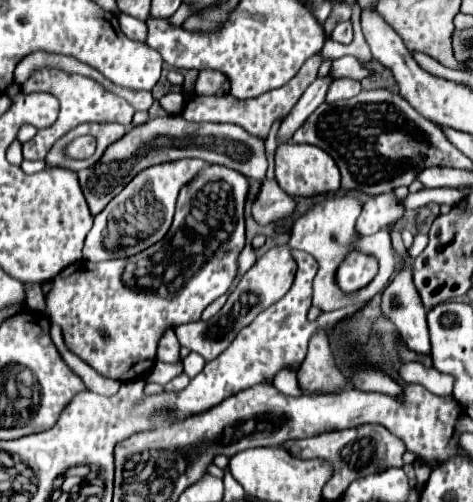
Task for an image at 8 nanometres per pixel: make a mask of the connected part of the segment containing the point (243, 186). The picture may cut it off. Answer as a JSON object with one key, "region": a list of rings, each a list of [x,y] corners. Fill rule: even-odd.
{"region":[[[206,164],[188,184],[182,186],[180,194],[178,194],[178,202],[176,202],[176,214],[174,214],[174,222],[168,230],[168,234],[156,242],[154,246],[150,246],[148,250],[136,254],[136,256],[130,256],[130,258],[122,258],[122,260],[108,260],[108,262],[86,262],[86,260],[80,260],[76,264],[70,264],[66,266],[58,276],[52,278],[52,288],[50,288],[50,294],[46,294],[46,314],[48,318],[58,324],[64,332],[64,340],[66,340],[66,346],[76,352],[84,362],[88,362],[92,368],[96,368],[100,374],[108,376],[108,378],[114,378],[114,380],[120,380],[120,382],[126,382],[126,380],[134,380],[134,378],[144,378],[152,366],[154,366],[154,358],[156,358],[156,344],[158,344],[158,338],[162,336],[162,332],[166,328],[174,328],[178,324],[186,324],[186,322],[196,322],[200,320],[200,314],[202,310],[212,304],[216,298],[220,298],[222,294],[226,294],[238,274],[238,256],[246,244],[246,224],[244,224],[244,206],[246,206],[246,198],[248,198],[248,180],[244,174],[240,172],[234,172],[230,168],[224,168],[224,166],[218,166],[218,164]],[[100,332],[106,332],[108,338],[100,338]]]}

